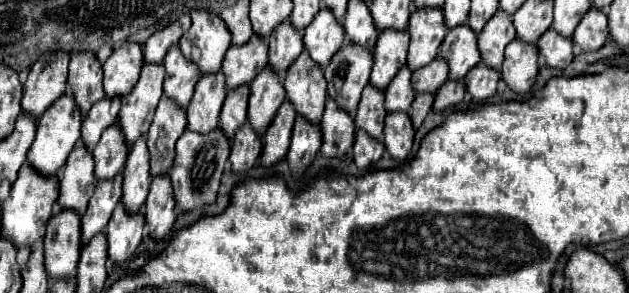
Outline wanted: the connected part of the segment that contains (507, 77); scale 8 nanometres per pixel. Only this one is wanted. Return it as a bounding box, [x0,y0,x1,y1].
[500,39,538,95]

